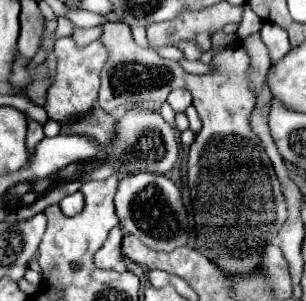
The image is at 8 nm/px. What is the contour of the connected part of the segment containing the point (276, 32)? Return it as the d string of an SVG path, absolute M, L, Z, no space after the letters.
M264 24L262 30L262 40L270 50L270 60L274 64L274 60L280 60L288 50L290 50L290 42L288 42L288 32L280 26L274 24Z

